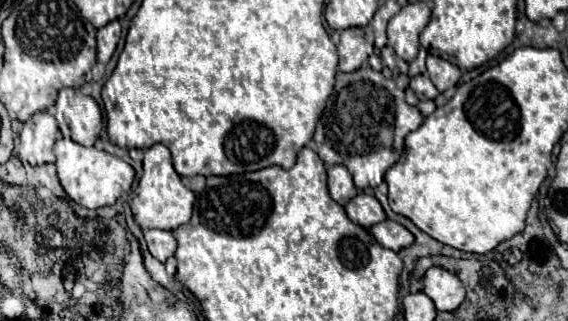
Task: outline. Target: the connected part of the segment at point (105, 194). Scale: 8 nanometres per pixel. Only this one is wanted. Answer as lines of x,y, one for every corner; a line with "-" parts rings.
63,136
55,142
54,153
57,156
55,166
63,190
67,192
67,196
73,202
77,202
85,208
95,210
95,208
111,206
131,190
135,170
125,160
121,160
121,158
117,158
105,150
85,148
81,144
73,142
71,138

